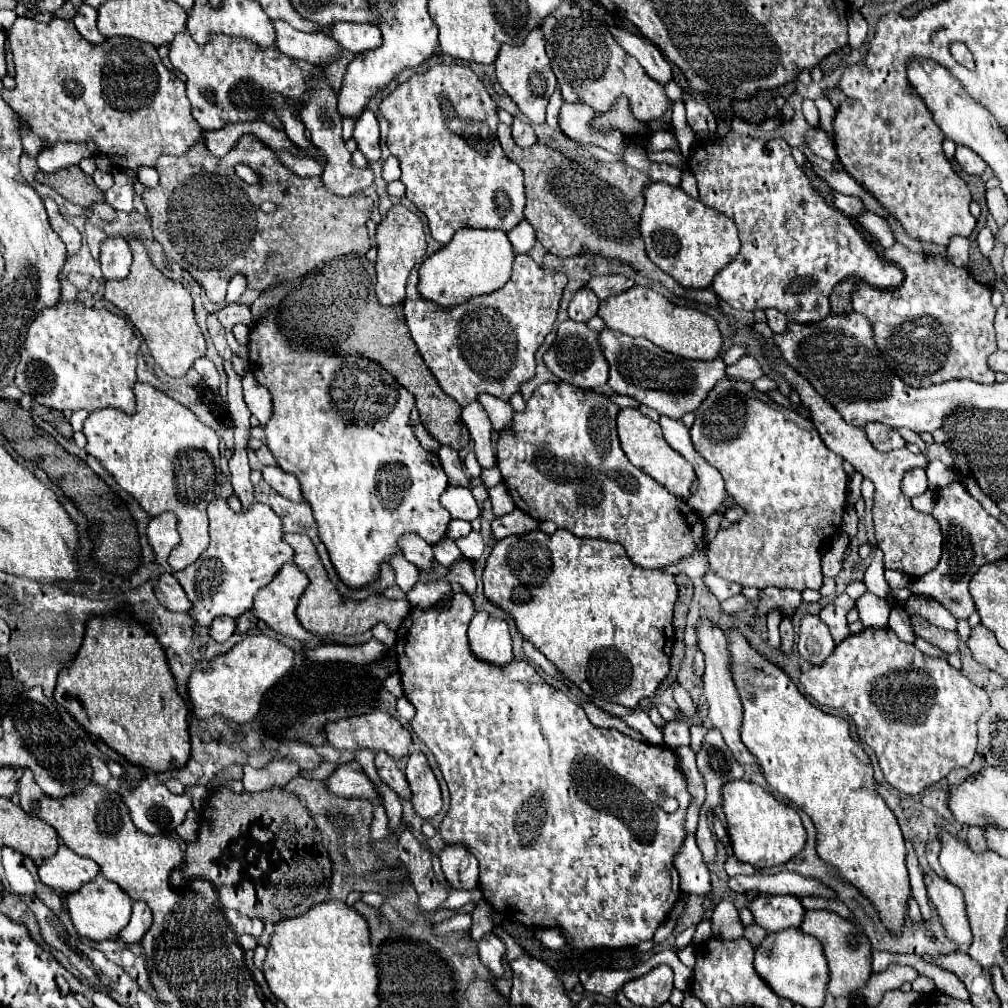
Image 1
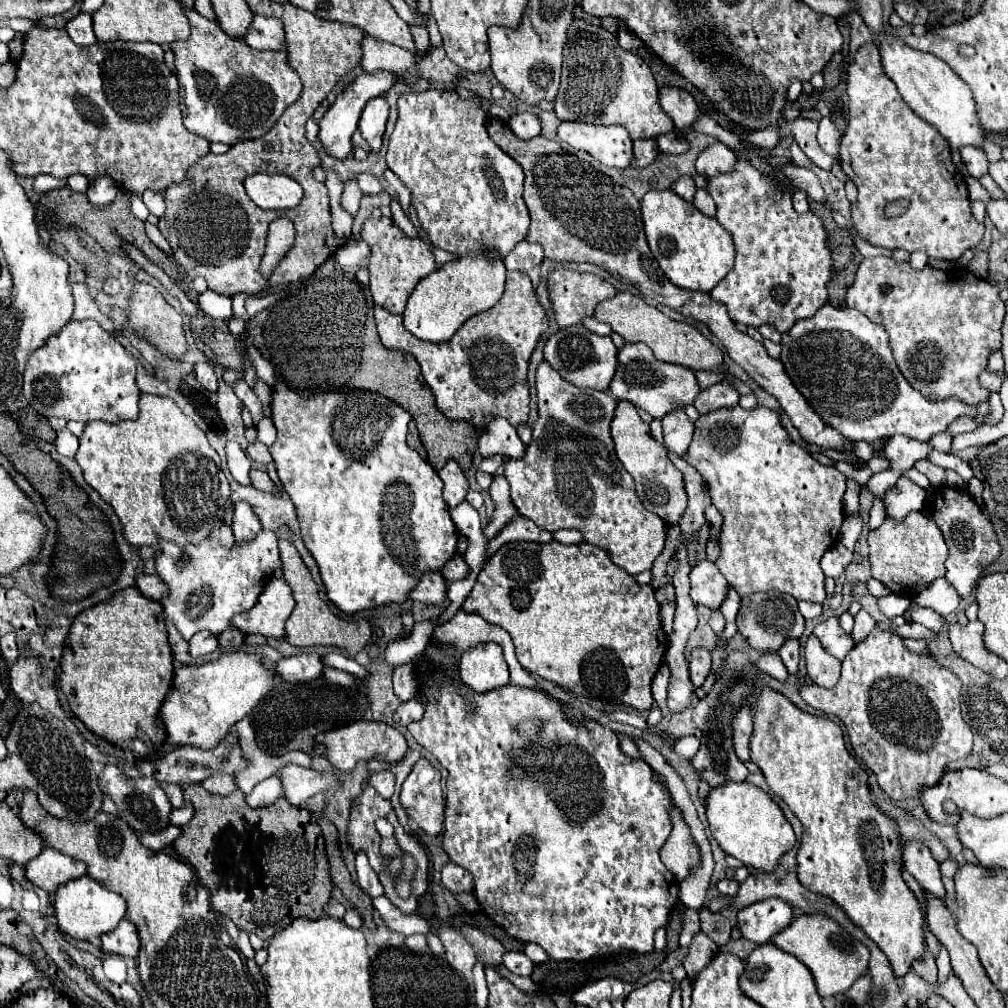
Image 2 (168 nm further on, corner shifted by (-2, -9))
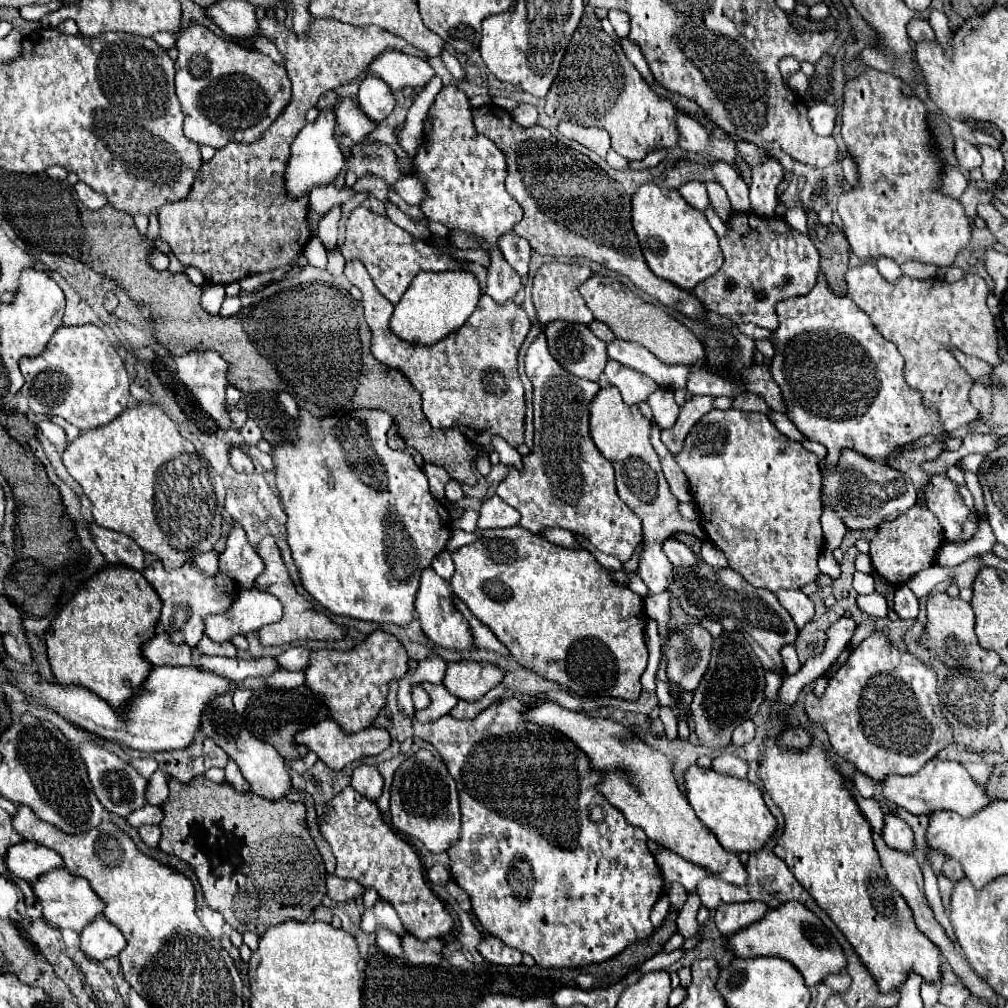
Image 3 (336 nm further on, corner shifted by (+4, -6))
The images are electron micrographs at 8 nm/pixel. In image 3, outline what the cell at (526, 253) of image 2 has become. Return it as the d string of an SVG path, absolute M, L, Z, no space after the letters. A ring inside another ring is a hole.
M513 232L505 234L505 238L501 238L501 252L503 252L505 260L509 262L509 266L521 278L525 278L527 272L529 272L529 258L531 258L529 242L525 242L525 238L521 238Z

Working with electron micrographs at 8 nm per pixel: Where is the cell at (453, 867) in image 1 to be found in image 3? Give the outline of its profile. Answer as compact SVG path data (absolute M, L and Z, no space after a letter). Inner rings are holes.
M435 864L435 866L431 866L429 870L427 870L427 880L431 882L431 884L441 884L441 886L445 886L447 882L449 882L449 872L441 866L441 864Z

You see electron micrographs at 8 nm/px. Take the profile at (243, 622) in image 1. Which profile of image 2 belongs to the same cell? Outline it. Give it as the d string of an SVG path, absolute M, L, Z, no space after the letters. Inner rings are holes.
M227 629L223 633L219 633L219 645L223 649L229 649L229 647L241 647L245 641L245 633L239 633L239 629Z

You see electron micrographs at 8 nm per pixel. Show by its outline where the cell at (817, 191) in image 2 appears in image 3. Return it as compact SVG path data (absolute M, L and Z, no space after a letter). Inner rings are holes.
M737 142L737 152L741 154L741 158L743 158L749 166L757 166L757 164L761 162L761 152L759 152L755 146L747 144L747 142Z

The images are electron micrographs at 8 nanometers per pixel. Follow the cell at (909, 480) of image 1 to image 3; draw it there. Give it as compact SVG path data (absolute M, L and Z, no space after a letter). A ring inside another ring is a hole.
M841 450L835 466L827 466L827 462L821 460L821 476L823 508L833 508L847 530L877 528L883 520L895 520L917 502L915 486L905 472L895 470L889 462L869 460L855 450Z

